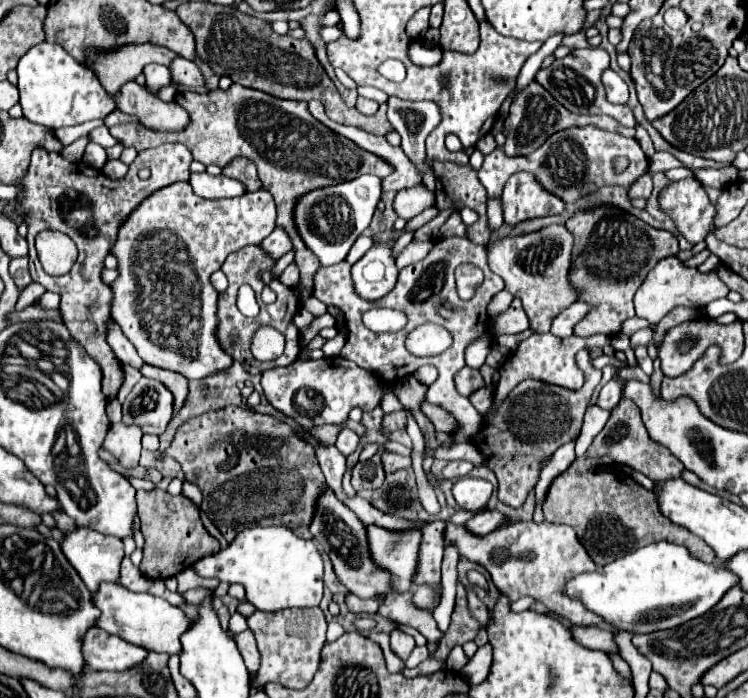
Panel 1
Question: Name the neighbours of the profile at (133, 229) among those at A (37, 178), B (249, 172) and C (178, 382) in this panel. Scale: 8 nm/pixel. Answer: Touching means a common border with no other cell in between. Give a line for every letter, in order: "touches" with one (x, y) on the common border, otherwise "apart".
A: touches (137, 205)
B: touches (253, 191)
C: touches (166, 369)

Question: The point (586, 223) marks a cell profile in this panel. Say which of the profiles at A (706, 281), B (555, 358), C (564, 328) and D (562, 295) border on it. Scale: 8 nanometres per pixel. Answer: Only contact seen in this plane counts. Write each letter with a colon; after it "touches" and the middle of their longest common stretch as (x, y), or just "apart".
A: touches (644, 279)
B: touches (592, 334)
C: touches (585, 315)
D: touches (571, 262)

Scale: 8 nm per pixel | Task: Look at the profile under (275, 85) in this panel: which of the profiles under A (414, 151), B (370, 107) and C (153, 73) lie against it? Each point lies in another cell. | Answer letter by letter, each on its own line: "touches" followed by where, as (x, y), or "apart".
A: touches (388, 118)
B: touches (365, 113)
C: apart

